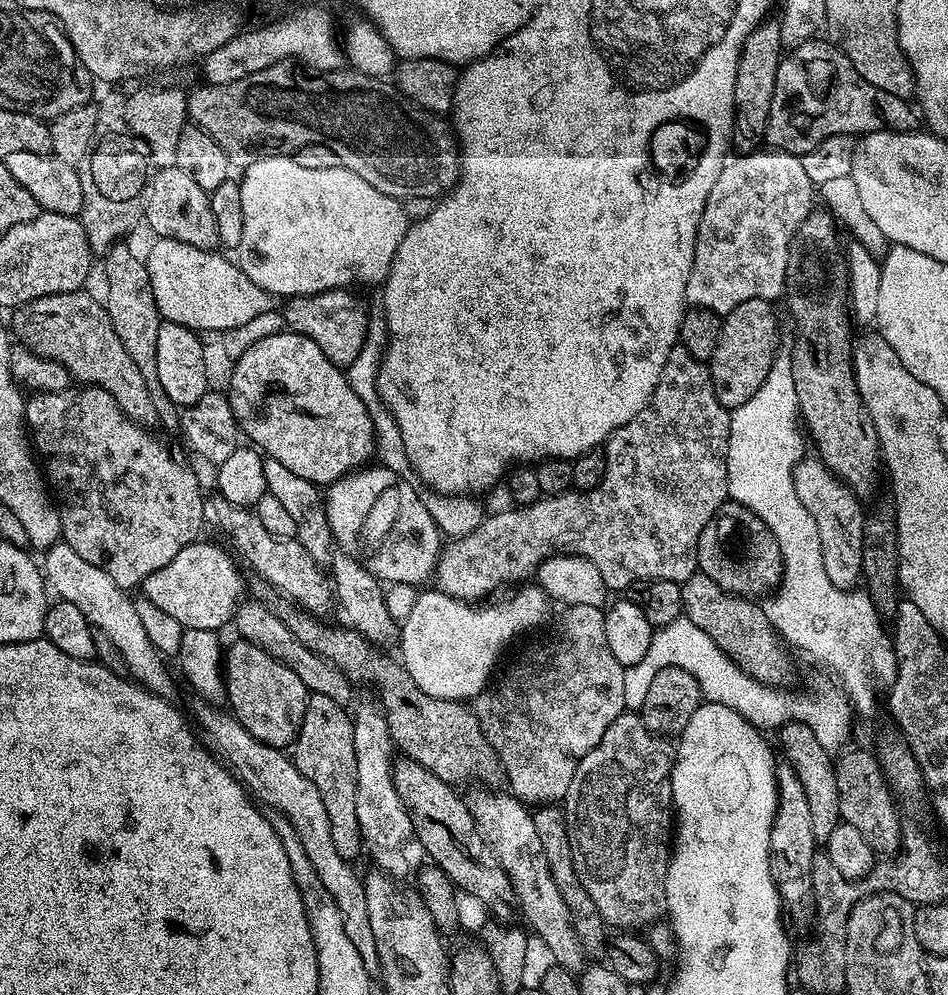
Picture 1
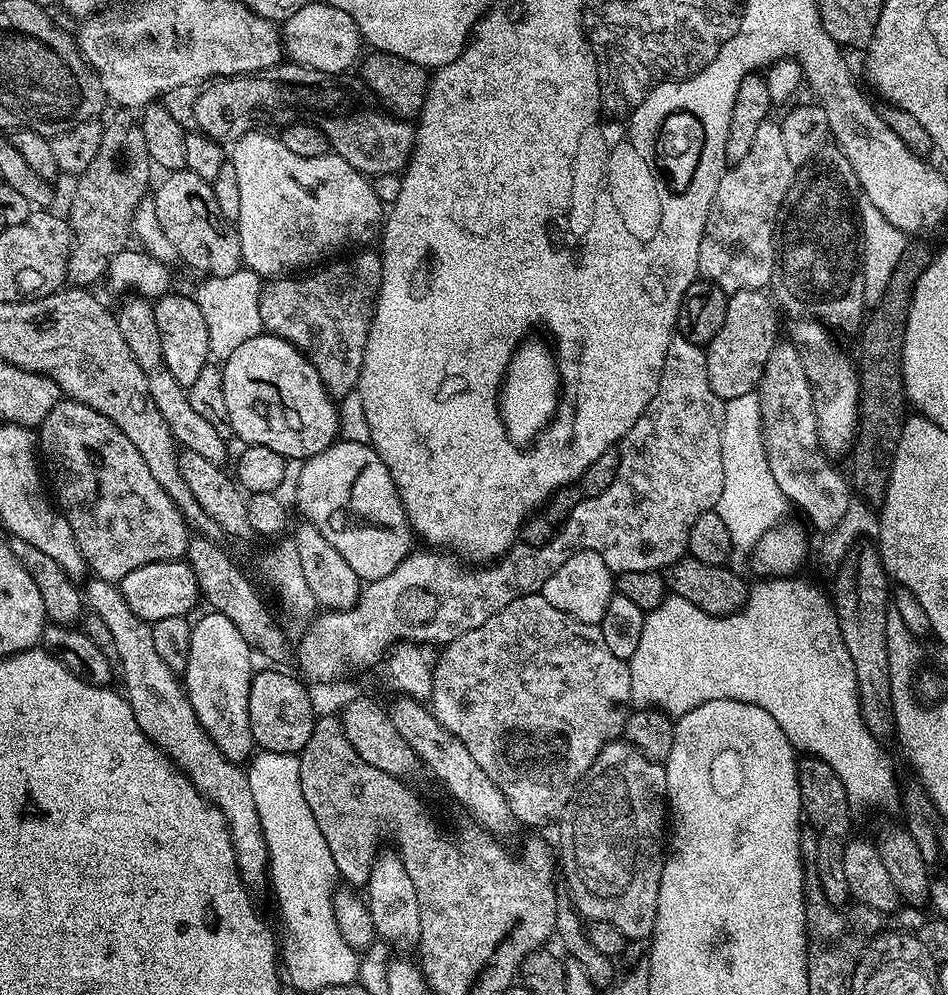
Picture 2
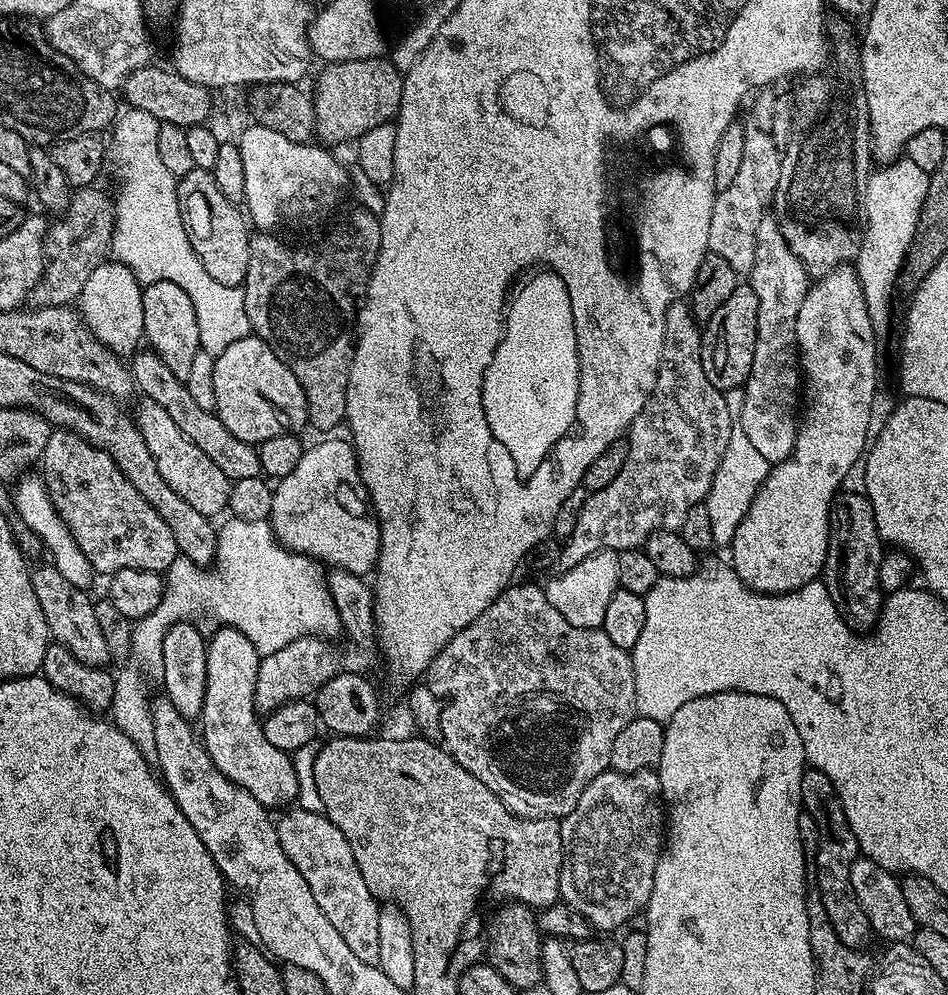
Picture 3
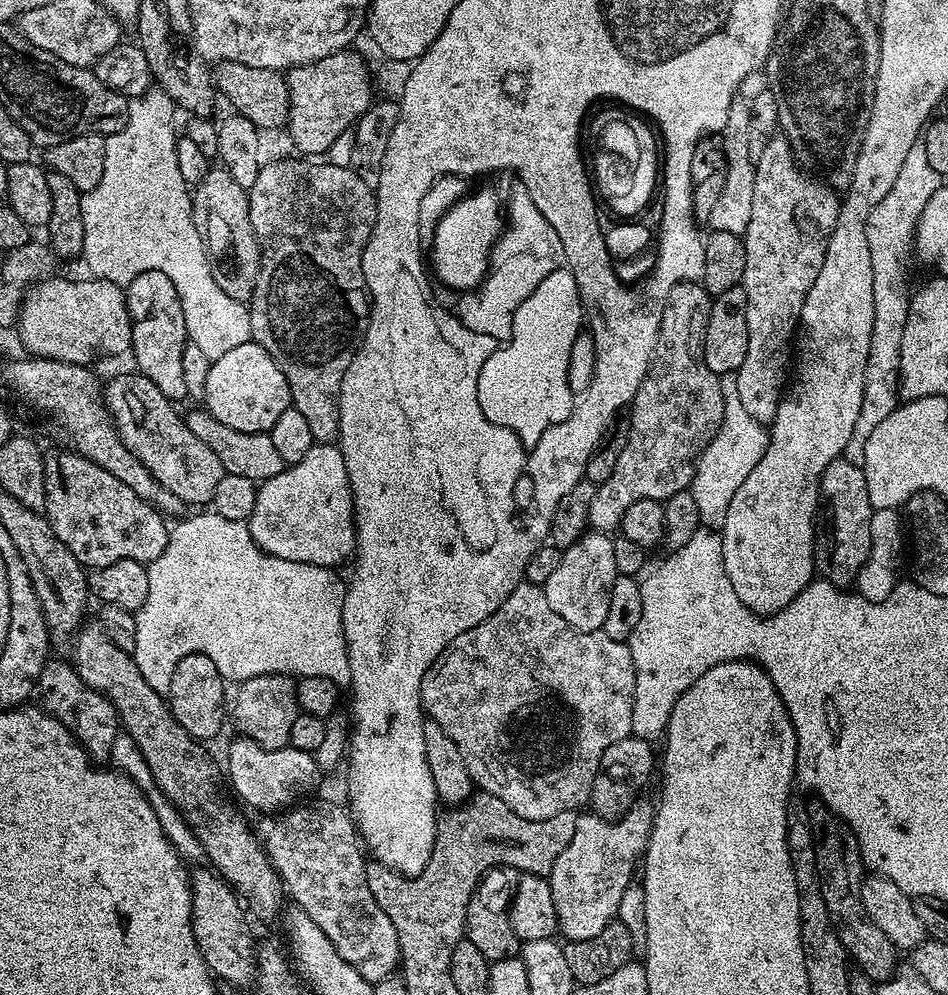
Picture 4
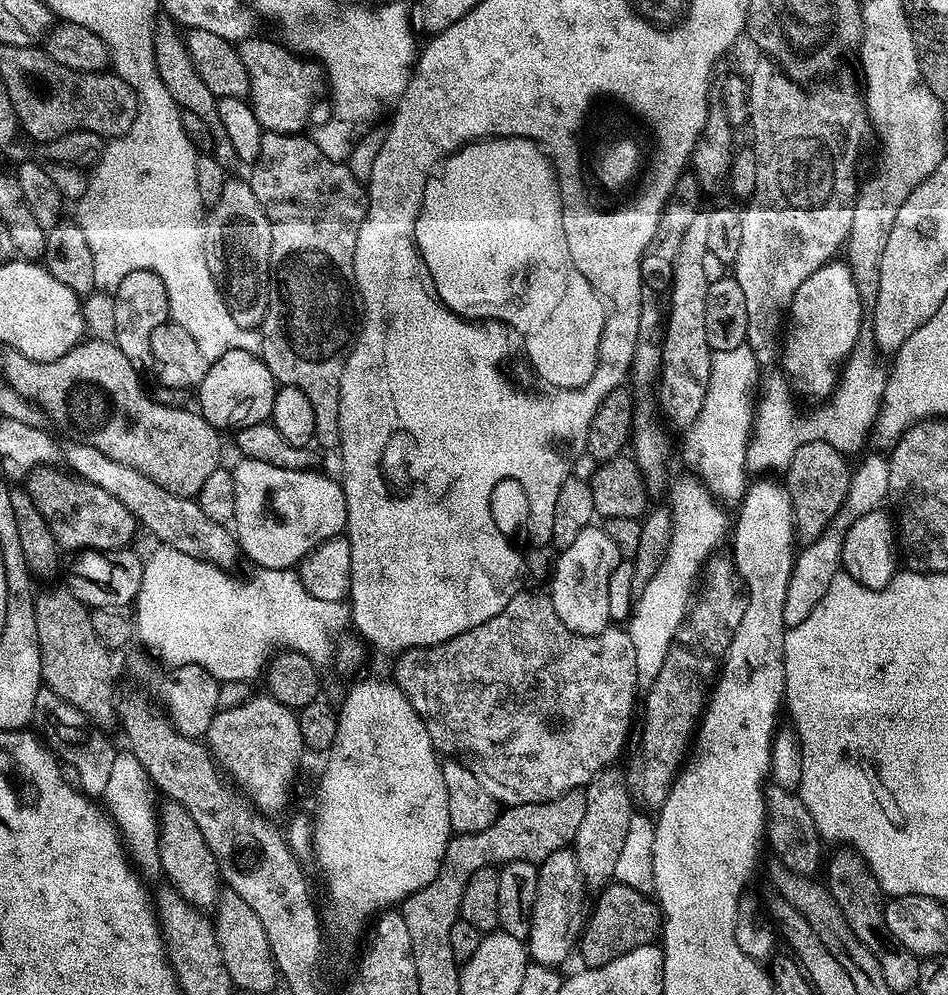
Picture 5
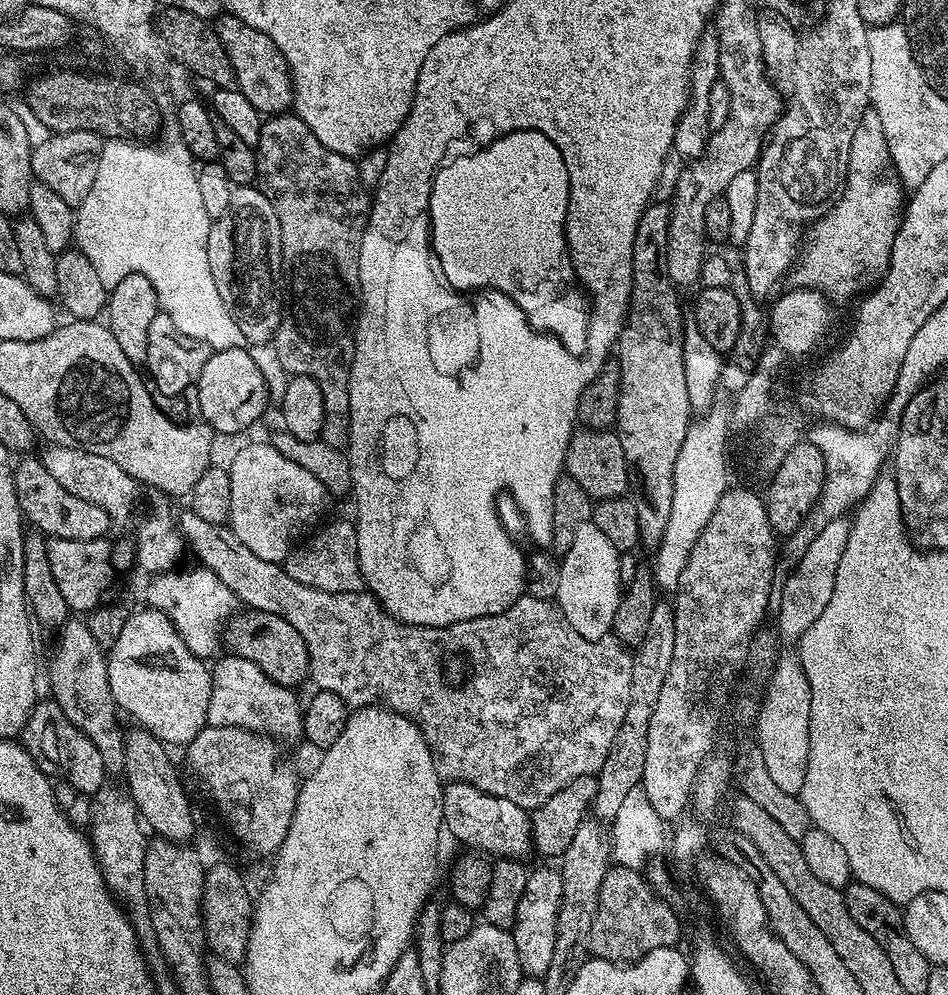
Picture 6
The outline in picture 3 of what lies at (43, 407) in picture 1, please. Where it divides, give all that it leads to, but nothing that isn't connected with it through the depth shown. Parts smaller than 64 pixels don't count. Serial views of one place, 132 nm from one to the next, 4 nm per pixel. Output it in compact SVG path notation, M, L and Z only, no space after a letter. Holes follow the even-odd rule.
M56 428L44 447L42 457L42 475L48 487L50 498L54 502L54 510L66 522L70 534L74 534L74 542L90 558L90 566L94 566L97 574L111 574L118 570L150 570L164 574L178 557L174 534L170 534L170 526L162 522L158 510L130 486L126 474L118 470L114 458L106 454L106 450L95 448L86 438L69 428Z

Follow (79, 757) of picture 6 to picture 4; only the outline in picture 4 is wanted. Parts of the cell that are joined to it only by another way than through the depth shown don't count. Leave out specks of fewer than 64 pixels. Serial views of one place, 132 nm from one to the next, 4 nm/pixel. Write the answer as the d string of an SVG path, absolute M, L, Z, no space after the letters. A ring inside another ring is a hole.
M48 659L36 680L35 691L38 696L40 692L39 707L72 731L91 760L111 761L114 738L118 734L118 717L114 706L101 692L94 691L90 686L86 686L86 682L82 682L82 678L67 659Z

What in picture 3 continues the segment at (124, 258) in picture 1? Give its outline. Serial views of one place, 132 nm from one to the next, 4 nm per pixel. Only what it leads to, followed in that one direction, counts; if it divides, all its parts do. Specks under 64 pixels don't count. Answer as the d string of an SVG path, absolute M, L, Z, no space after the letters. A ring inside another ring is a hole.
M137 351L131 357L130 371L135 387L141 392L139 395L145 400L158 402L158 406L162 406L162 410L170 414L170 419L177 424L178 430L182 430L184 437L194 442L194 446L198 446L198 450L202 450L202 454L206 454L206 458L210 458L210 462L214 462L214 466L218 466L218 470L222 470L222 474L226 474L229 480L261 475L259 451L253 445L242 442L242 438L230 434L230 430L226 430L226 426L222 426L222 422L216 417L215 411L202 410L202 406L194 402L187 383L174 378L170 366L166 366L166 362L162 362L156 352Z

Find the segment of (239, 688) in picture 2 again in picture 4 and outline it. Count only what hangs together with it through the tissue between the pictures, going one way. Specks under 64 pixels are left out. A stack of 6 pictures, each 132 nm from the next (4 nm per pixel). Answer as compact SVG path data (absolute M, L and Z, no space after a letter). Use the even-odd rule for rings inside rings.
M236 738L228 748L228 780L236 791L236 796L244 804L257 808L260 812L280 814L285 809L301 803L305 798L311 797L316 787L320 784L322 769L316 763L315 755L303 752L291 746L286 748L260 748L258 742Z

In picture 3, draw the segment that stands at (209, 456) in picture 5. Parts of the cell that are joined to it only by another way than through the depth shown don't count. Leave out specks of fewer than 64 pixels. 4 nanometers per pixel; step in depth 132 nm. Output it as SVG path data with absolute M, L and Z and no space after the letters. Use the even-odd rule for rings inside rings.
M141 399L139 403L134 411L134 419L142 438L146 438L146 447L150 454L154 454L154 462L158 462L162 478L166 478L170 487L182 494L182 498L186 498L186 502L190 502L198 514L216 518L220 511L223 513L228 507L232 481L222 474L222 470L218 470L218 466L214 466L214 462L210 462L210 458L206 458L206 454L202 454L202 450L198 450L198 446L194 446L194 442L184 437L182 430L178 430L170 414L166 414L158 402Z

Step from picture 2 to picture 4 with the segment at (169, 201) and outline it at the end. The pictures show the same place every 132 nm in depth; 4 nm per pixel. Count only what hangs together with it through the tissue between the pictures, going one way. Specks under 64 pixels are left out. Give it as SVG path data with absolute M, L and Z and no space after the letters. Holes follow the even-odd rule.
M212 166L206 178L195 185L191 198L192 215L196 217L200 234L204 238L204 249L214 274L214 282L218 282L222 294L241 302L251 301L252 291L258 282L260 243L254 234L254 226L250 226L246 189L230 178L223 166Z

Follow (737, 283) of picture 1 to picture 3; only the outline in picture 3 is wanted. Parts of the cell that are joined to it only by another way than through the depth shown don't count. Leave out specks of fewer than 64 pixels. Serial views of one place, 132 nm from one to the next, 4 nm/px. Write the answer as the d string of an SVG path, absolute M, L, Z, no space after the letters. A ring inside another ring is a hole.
M748 118L743 121L744 145L742 149L742 163L734 182L730 186L719 189L716 201L710 214L710 234L706 241L708 252L718 254L738 274L751 273L754 266L754 246L756 245L756 231L766 218L770 203L776 195L778 178L780 177L781 145L776 145L776 136L762 130L755 120Z

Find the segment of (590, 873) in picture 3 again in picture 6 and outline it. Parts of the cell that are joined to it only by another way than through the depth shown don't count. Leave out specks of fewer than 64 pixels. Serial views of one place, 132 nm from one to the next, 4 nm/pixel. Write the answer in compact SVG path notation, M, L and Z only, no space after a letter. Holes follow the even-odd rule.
M555 867L532 868L526 878L526 890L522 890L522 898L518 901L516 917L511 926L514 938L514 950L518 950L518 962L521 973L528 978L542 978L546 970L550 970L550 957L554 955L554 938L558 934L558 910L562 898L562 878Z

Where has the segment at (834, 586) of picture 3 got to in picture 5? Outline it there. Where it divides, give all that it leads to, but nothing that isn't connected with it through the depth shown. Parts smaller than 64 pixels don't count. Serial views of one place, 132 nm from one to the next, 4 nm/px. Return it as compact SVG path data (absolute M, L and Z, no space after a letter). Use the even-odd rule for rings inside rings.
M824 440L798 444L794 460L795 462L789 464L786 469L786 487L794 501L799 539L811 542L825 535L830 522L839 514L840 508L842 512L845 507L853 469L844 453L834 450L834 446L830 446Z

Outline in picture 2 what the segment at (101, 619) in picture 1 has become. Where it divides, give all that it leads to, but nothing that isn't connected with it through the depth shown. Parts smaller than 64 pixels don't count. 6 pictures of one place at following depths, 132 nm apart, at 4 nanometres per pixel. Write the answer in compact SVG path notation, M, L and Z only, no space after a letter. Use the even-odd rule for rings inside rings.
M92 578L88 585L83 585L82 595L87 607L106 622L106 627L118 645L118 654L122 654L122 692L134 710L138 726L228 819L228 832L236 851L236 867L245 881L264 880L269 871L268 852L260 828L258 809L250 794L247 771L237 761L228 760L226 754L218 750L202 722L198 722L198 714L194 714L194 706L190 706L190 698L184 691L183 683L158 655L152 625L130 610L119 587L109 581Z

